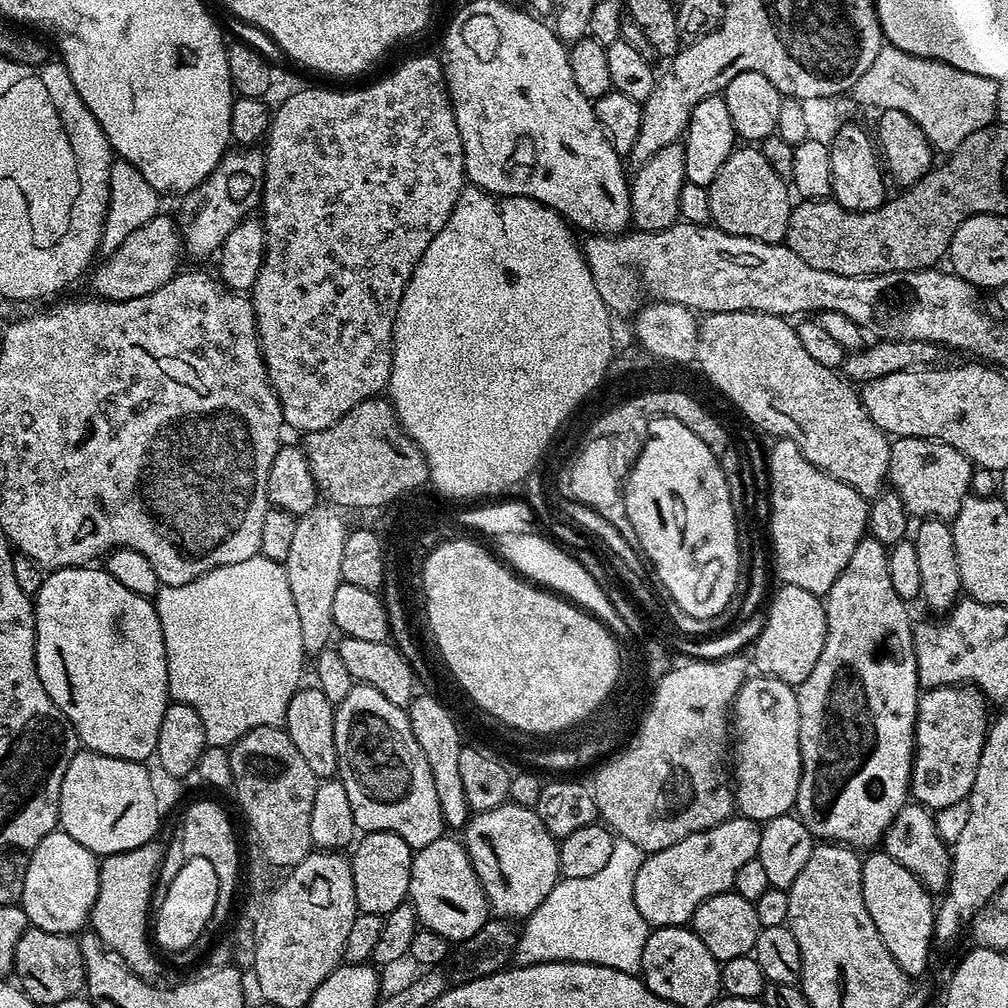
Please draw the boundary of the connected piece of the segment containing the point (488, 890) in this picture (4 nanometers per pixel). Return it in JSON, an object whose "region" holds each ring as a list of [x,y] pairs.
{"region":[[[505,802],[494,810],[477,812],[462,829],[462,843],[488,899],[488,907],[497,917],[512,922],[527,918],[542,906],[546,894],[561,879],[557,837],[542,826],[535,808]]]}

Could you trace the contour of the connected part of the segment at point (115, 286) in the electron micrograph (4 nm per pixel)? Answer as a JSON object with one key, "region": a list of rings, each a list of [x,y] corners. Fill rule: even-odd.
{"region":[[[157,214],[154,218],[150,218],[150,222],[138,226],[138,230],[134,230],[134,234],[130,234],[122,242],[122,246],[118,246],[118,250],[111,252],[107,258],[104,258],[104,261],[101,259],[91,269],[87,280],[89,279],[88,284],[92,287],[93,297],[102,300],[142,298],[166,286],[174,279],[181,267],[182,241],[175,219],[171,215],[164,215]]]}

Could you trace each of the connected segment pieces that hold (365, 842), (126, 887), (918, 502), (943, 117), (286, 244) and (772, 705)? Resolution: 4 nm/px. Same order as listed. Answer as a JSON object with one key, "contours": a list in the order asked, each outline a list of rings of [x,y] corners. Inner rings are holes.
{"contours":[[[[370,832],[355,841],[350,859],[354,874],[354,898],[360,912],[385,917],[408,900],[413,855],[414,849],[393,832]]],[[[152,839],[134,850],[103,857],[98,874],[98,898],[90,917],[91,931],[98,934],[104,947],[113,952],[135,976],[149,982],[159,981],[160,976],[160,960],[150,939],[150,913],[154,908],[152,891],[161,872],[162,868],[152,868]]],[[[897,436],[890,443],[890,462],[888,463],[888,479],[891,491],[898,494],[902,506],[909,517],[931,518],[933,520],[951,521],[958,514],[964,497],[969,495],[972,484],[974,465],[968,461],[954,446],[946,446],[941,440],[927,440],[917,436]]],[[[881,46],[870,70],[858,78],[850,96],[875,110],[902,110],[920,127],[937,153],[956,149],[974,130],[989,127],[996,119],[998,83],[978,74],[966,74],[946,62],[906,54],[891,46]]],[[[412,56],[409,60],[402,61],[389,76],[384,76],[381,80],[376,80],[373,84],[366,85],[365,88],[356,88],[353,92],[335,92],[332,88],[300,88],[297,92],[290,93],[271,113],[268,135],[266,137],[267,144],[268,148],[266,147],[266,155],[264,157],[264,190],[262,193],[262,212],[264,208],[264,216],[262,215],[262,223],[264,225],[264,261],[250,289],[250,299],[252,301],[252,309],[254,310],[254,318],[256,319],[256,333],[260,336],[260,353],[264,356],[268,380],[272,383],[278,402],[282,406],[285,425],[289,429],[291,427],[297,428],[300,434],[307,434],[317,432],[318,430],[326,430],[330,426],[334,426],[334,422],[338,422],[358,402],[379,397],[387,389],[388,379],[392,373],[392,331],[396,325],[400,298],[408,285],[408,279],[412,277],[414,266],[420,260],[426,250],[426,246],[430,246],[430,242],[438,234],[438,230],[442,230],[442,226],[448,221],[461,192],[466,187],[464,151],[462,150],[462,138],[458,134],[458,126],[454,118],[452,99],[448,96],[448,83],[444,80],[444,69],[441,61],[437,57],[435,60],[432,56]]],[[[759,674],[745,679],[732,707],[732,789],[741,815],[763,824],[770,818],[787,815],[795,807],[802,783],[799,725],[797,696],[791,685]]]]}

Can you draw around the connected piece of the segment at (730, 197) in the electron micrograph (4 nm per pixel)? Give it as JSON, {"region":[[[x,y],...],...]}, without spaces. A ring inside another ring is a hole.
{"region":[[[740,146],[733,150],[730,158],[722,162],[718,174],[714,174],[714,182],[708,184],[707,190],[711,223],[715,227],[726,234],[754,238],[767,244],[779,244],[784,240],[794,200],[790,195],[789,185],[778,178],[778,174],[774,174],[774,169],[770,162],[766,162],[759,147]]]}

